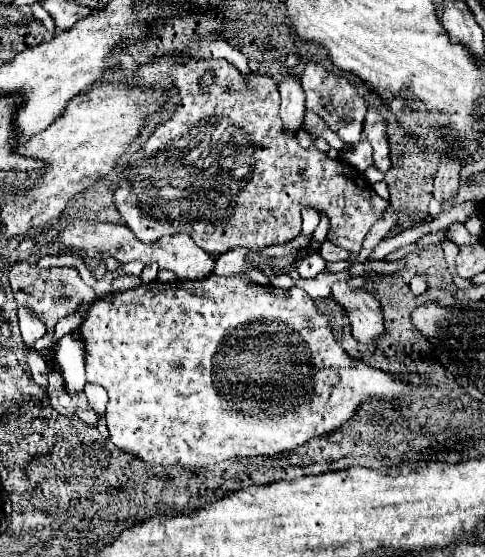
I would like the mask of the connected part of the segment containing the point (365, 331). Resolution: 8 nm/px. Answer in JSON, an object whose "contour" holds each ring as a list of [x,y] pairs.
{"contour":[[[347,282],[333,284],[331,296],[349,312],[353,338],[363,346],[377,346],[377,340],[385,332],[385,318],[379,302],[363,290],[349,288]]]}

